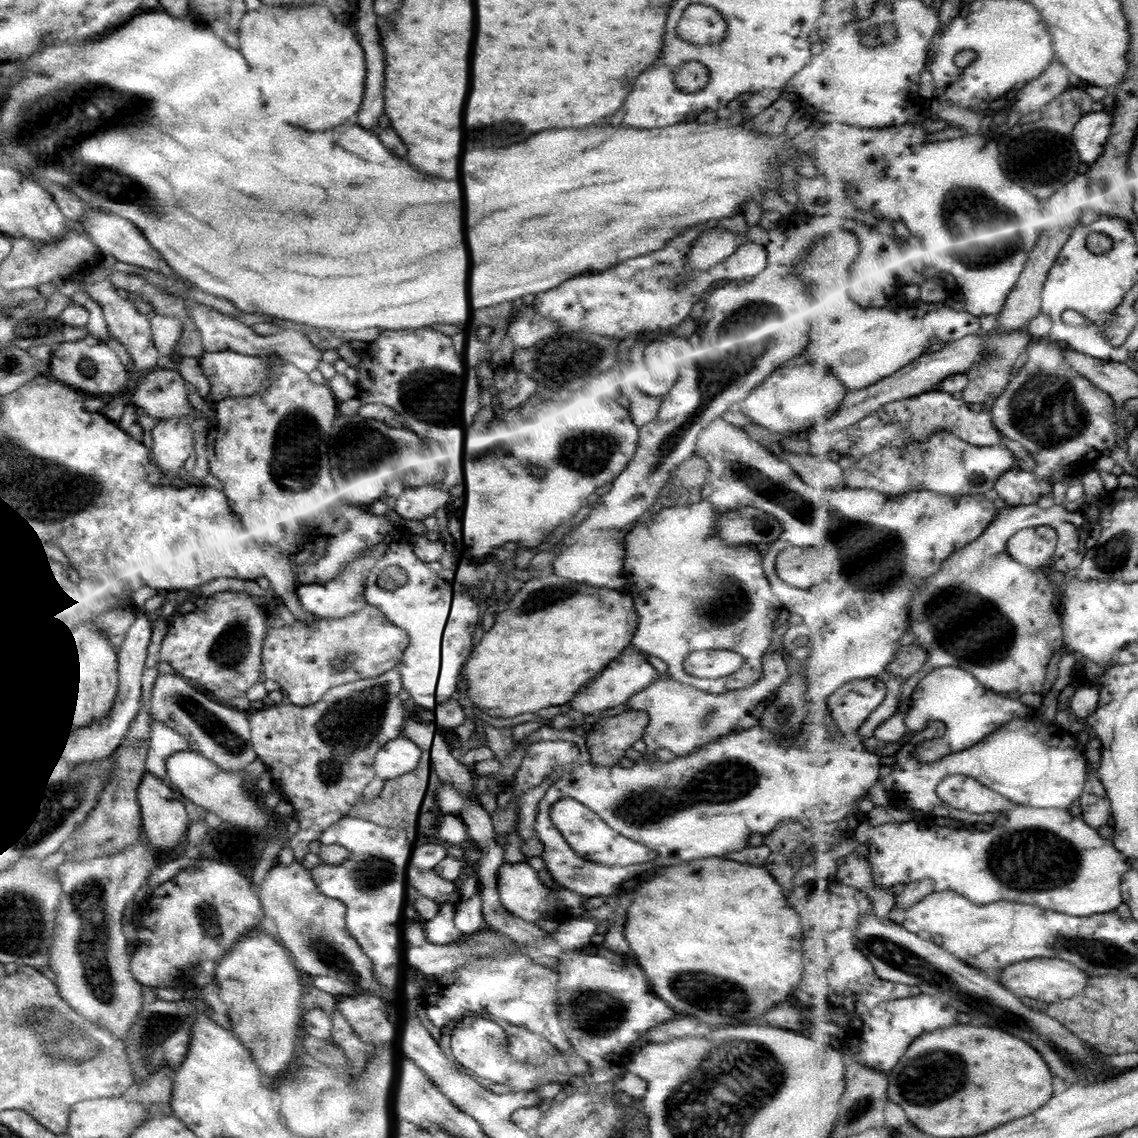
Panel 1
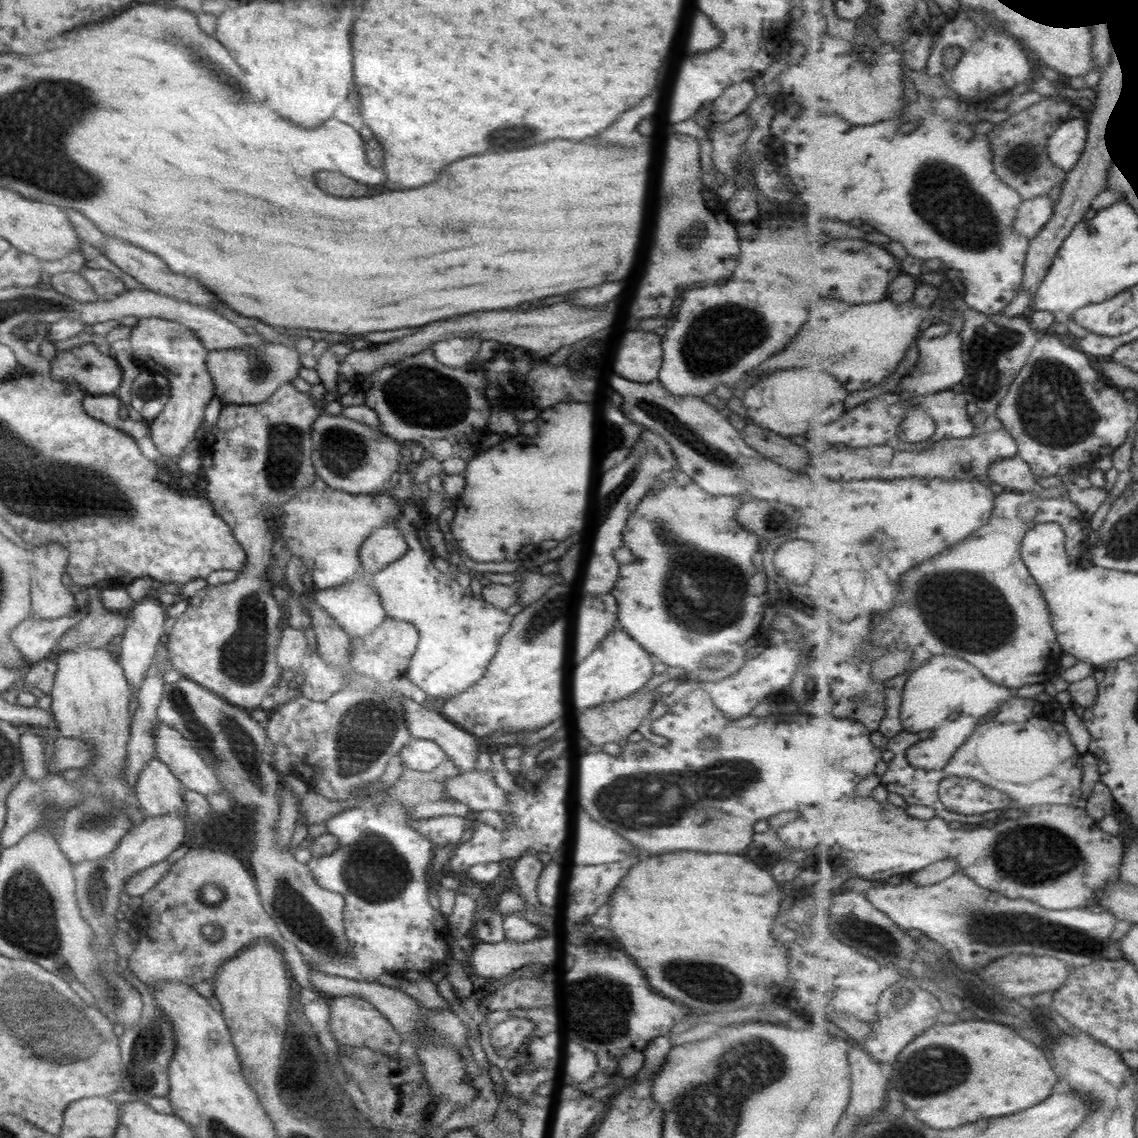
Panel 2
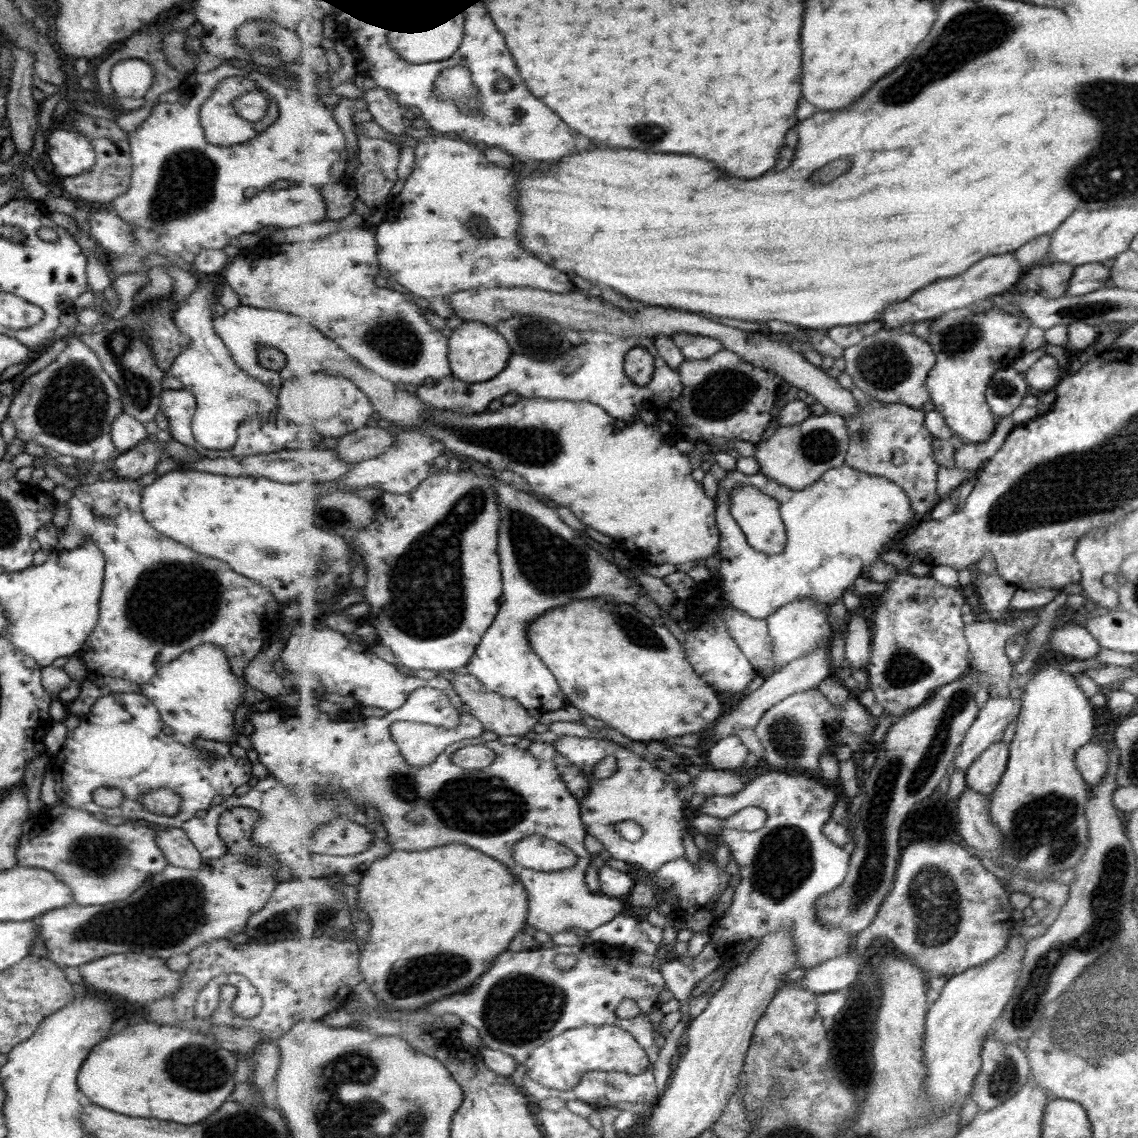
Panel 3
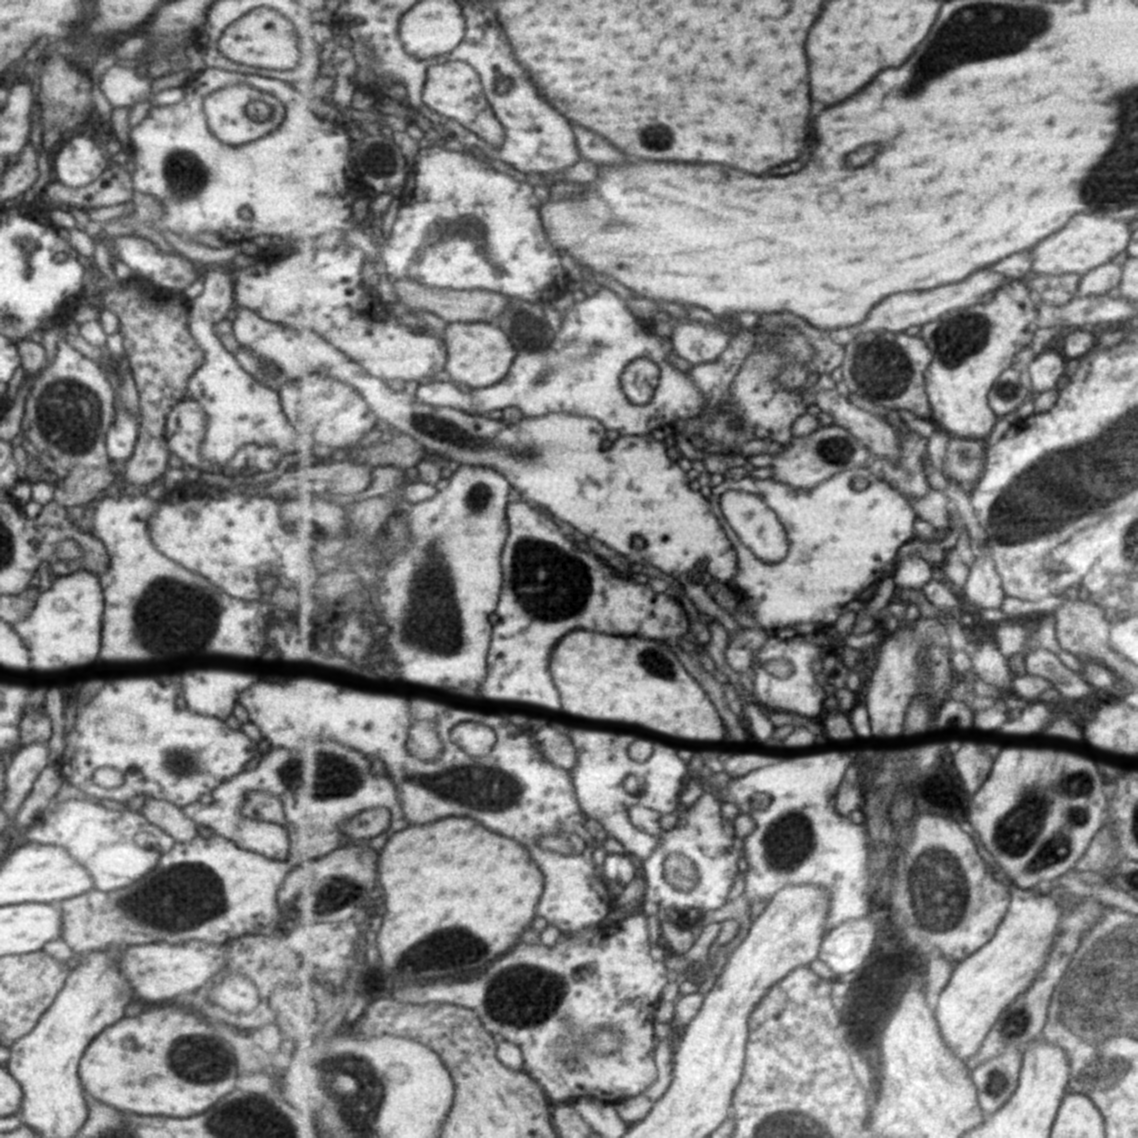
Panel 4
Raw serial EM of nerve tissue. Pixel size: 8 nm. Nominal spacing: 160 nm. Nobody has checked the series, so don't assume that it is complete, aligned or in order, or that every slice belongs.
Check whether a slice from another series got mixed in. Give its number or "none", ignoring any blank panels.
none

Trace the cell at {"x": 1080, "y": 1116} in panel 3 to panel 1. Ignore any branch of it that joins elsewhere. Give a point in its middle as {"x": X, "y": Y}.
{"x": 96, "y": 1127}

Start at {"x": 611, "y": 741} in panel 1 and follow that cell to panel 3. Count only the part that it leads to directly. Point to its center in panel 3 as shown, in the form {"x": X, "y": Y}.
{"x": 506, "y": 717}

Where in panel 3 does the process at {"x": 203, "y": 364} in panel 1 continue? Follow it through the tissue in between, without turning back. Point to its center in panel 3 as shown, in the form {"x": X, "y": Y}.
{"x": 893, "y": 367}

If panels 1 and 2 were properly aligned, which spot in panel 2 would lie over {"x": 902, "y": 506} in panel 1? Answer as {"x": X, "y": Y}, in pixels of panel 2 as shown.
{"x": 905, "y": 502}

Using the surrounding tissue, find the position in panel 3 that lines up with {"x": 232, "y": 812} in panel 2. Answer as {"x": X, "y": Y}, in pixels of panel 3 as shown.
{"x": 912, "y": 811}

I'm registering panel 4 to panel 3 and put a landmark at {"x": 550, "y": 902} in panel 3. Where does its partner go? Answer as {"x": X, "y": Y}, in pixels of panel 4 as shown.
{"x": 551, "y": 889}

